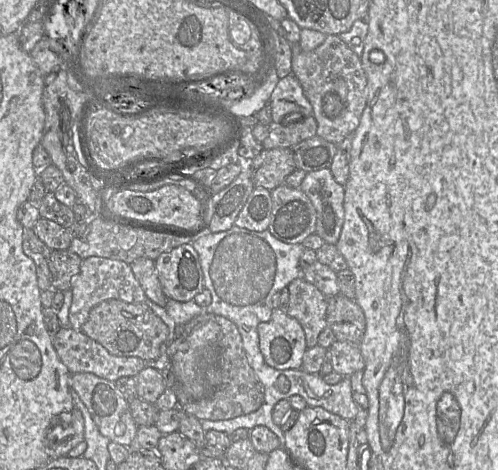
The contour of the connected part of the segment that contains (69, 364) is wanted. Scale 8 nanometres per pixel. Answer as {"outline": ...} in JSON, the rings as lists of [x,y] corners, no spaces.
{"outline":[[[61,327],[52,336],[53,346],[61,362],[71,374],[92,373],[100,378],[117,381],[121,377],[136,377],[145,368],[145,361],[137,357],[117,357],[111,355],[103,346],[81,331]]]}

